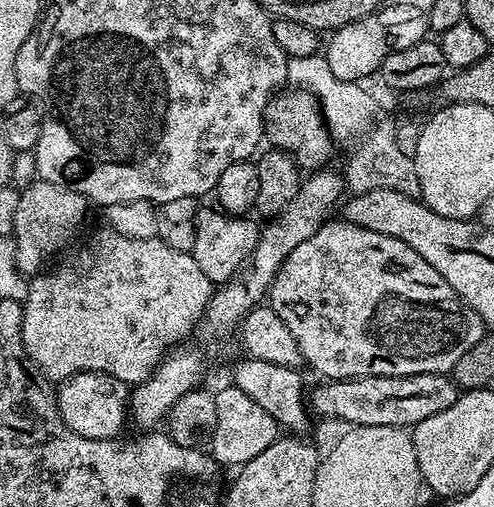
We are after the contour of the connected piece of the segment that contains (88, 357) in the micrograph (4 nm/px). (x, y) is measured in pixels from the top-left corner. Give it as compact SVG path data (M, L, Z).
M102 229L86 245L85 252L78 259L69 259L66 263L59 264L54 271L48 271L32 276L29 292L24 302L25 312L23 313L23 333L21 336L23 337L25 354L31 357L31 361L35 361L37 368L50 381L64 381L84 371L98 371L99 373L107 373L111 377L119 377L119 381L130 385L142 383L161 363L170 349L190 338L189 334L192 333L193 327L195 331L195 328L200 324L201 317L204 315L209 299L215 290L215 285L209 280L207 273L203 273L203 269L199 269L199 265L195 265L190 252L171 249L171 245L163 245L163 241L156 237L132 239L108 229Z

